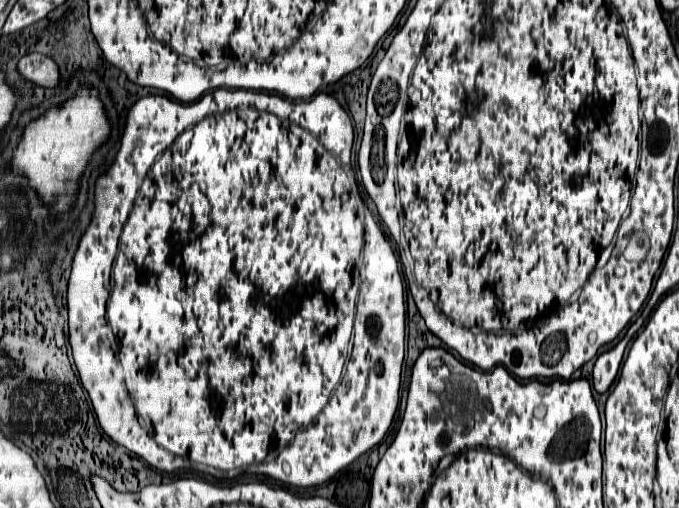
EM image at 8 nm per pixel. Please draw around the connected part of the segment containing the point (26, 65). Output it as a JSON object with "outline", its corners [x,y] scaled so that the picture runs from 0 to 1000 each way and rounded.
{"outline":[[[38,106],[29,126],[27,126],[27,138],[35,154],[47,157],[50,165],[56,169],[65,169],[65,173],[80,173],[88,165],[88,138],[85,138],[85,126],[65,110],[65,106]]]}

